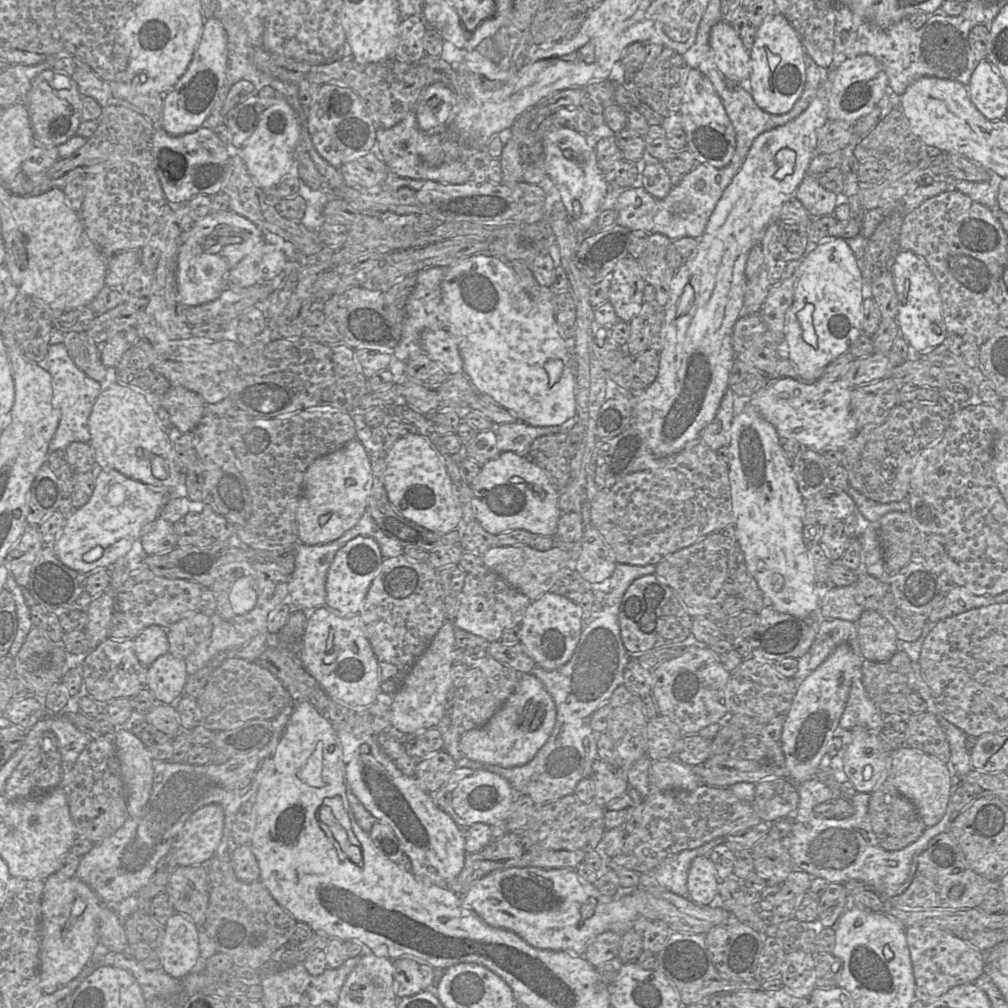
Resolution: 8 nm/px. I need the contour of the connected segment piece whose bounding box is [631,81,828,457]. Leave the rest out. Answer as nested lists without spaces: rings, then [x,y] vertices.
[[[824,81],[810,105],[797,118],[755,138],[741,168],[713,210],[698,240],[697,249],[672,278],[665,306],[658,375],[641,396],[633,398],[632,408],[631,426],[641,431],[649,449],[657,457],[674,455],[699,440],[701,432],[713,421],[718,411],[728,389],[728,379],[735,360],[732,331],[742,315],[748,254],[760,243],[766,227],[775,219],[782,205],[795,196],[797,188],[808,174],[808,166],[816,154],[818,131],[828,121],[827,111]]]

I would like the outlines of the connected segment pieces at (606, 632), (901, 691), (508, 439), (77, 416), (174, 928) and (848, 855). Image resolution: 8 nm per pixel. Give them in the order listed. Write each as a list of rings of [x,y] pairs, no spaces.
[[[654,564],[615,565],[605,583],[602,609],[585,622],[572,657],[557,669],[546,670],[536,665],[530,672],[544,685],[556,707],[556,720],[549,738],[524,765],[505,768],[487,764],[483,769],[499,774],[520,795],[528,795],[542,805],[573,794],[578,782],[589,776],[592,763],[598,758],[596,737],[599,734],[591,728],[590,717],[595,710],[608,704],[614,690],[623,684],[624,669],[629,663],[620,635],[619,606],[629,585],[643,575],[654,574],[655,568]]]
[[[899,649],[887,662],[862,660],[862,683],[869,698],[884,714],[898,715],[907,722],[913,714],[908,705],[908,696],[912,689],[908,685],[908,674],[912,670],[909,656]]]
[[[520,421],[495,426],[499,453],[511,451],[520,456],[528,456],[530,445],[536,438],[564,432],[562,425],[531,426]]]
[[[63,342],[50,344],[45,360],[37,364],[47,370],[51,376],[53,406],[60,412],[58,425],[49,442],[49,453],[64,450],[72,442],[89,443],[88,420],[93,404],[101,392],[100,383],[88,377],[74,364]]]
[[[174,913],[164,926],[160,948],[161,969],[182,979],[200,966],[198,926],[188,917]]]
[[[816,778],[797,786],[799,804],[794,814],[789,816],[793,819],[793,826],[788,850],[795,868],[808,873],[812,878],[823,878],[828,883],[861,881],[871,886],[885,900],[897,895],[895,891],[907,880],[914,858],[933,837],[943,832],[950,833],[952,822],[957,817],[957,812],[947,808],[942,819],[936,825],[926,827],[915,842],[901,850],[888,851],[881,847],[871,826],[868,816],[870,793],[855,793],[850,800],[854,813],[848,818],[822,818],[815,815],[814,808],[833,799],[831,789]]]

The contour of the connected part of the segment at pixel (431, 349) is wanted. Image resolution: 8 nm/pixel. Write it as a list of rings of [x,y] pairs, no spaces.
[[[426,329],[421,334],[423,352],[438,362],[448,374],[464,373],[458,345],[447,329]]]

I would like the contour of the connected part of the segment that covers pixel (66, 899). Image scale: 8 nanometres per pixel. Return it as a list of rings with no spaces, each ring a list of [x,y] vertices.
[[[57,874],[44,881],[41,900],[41,939],[40,939],[40,987],[43,994],[51,994],[76,978],[84,967],[98,953],[99,914],[102,902],[94,891],[77,877],[61,878]]]

